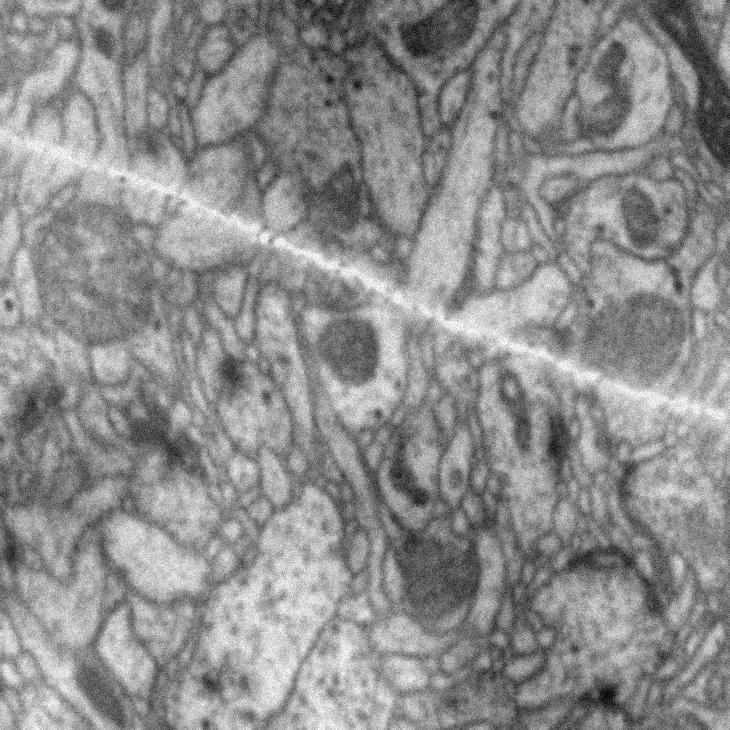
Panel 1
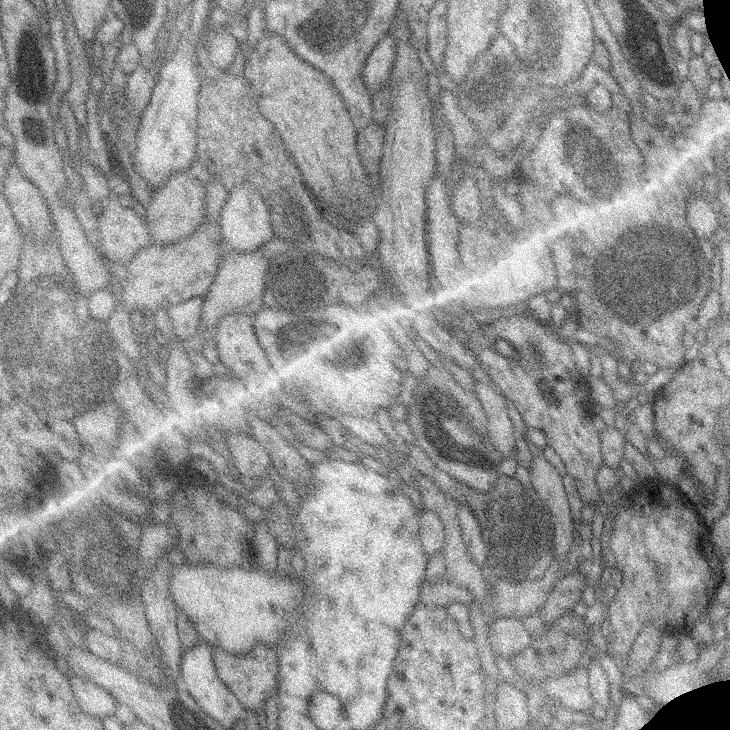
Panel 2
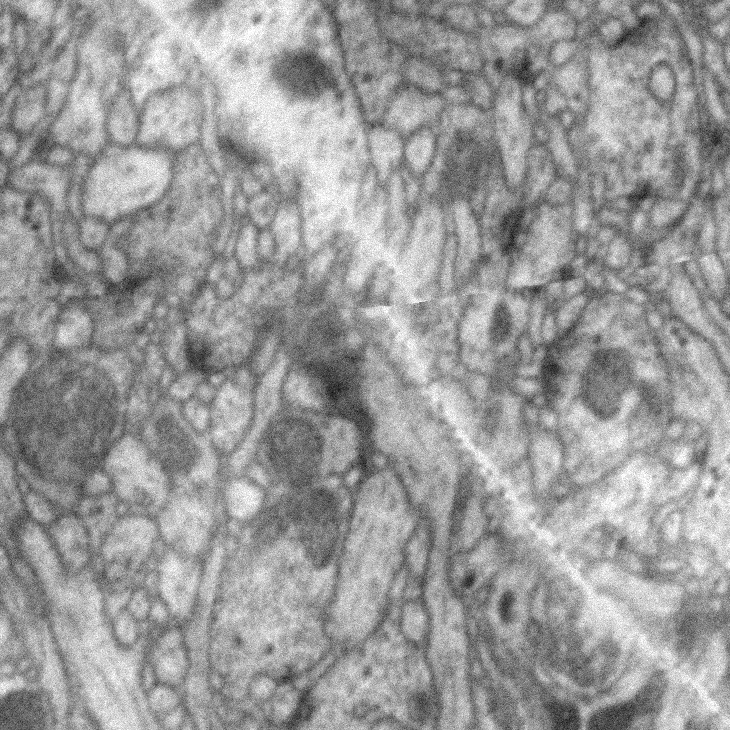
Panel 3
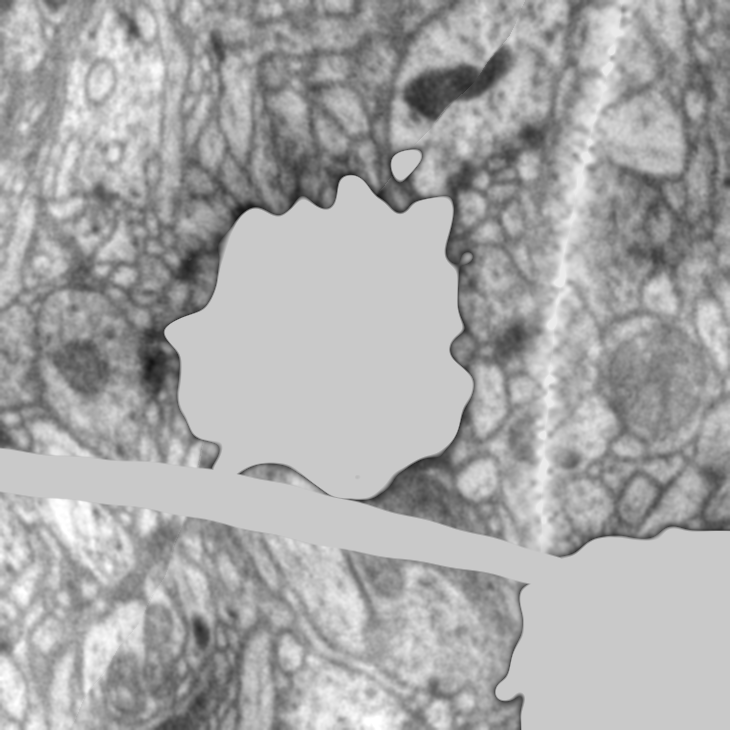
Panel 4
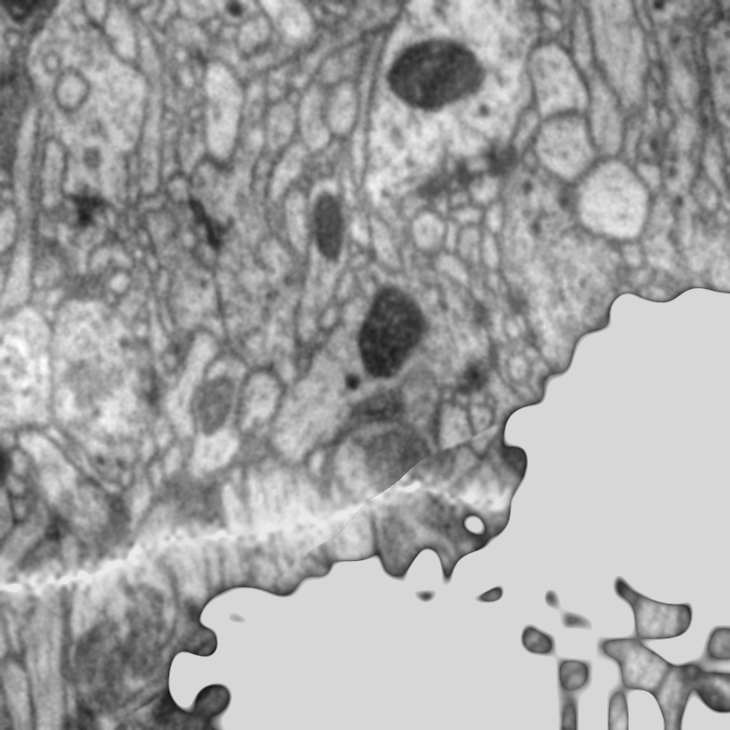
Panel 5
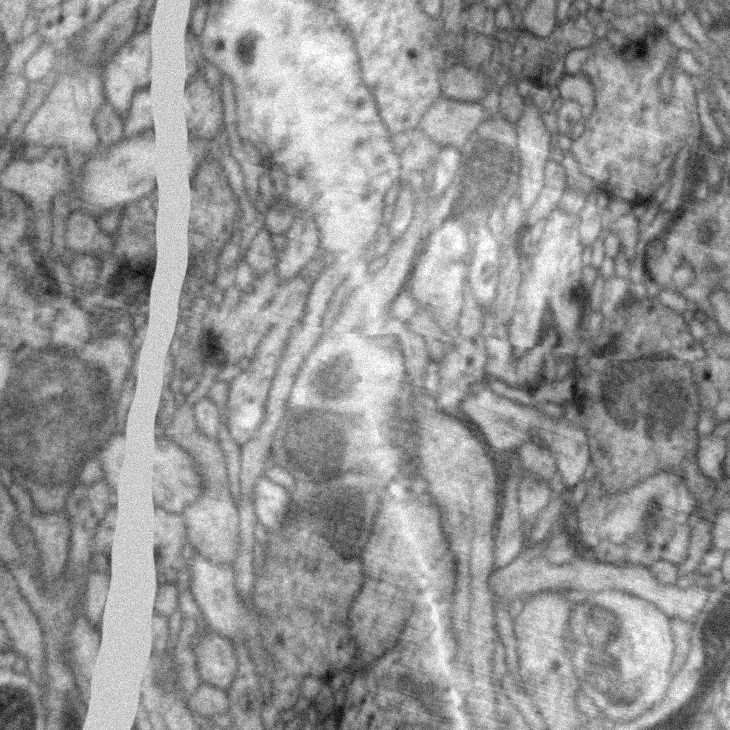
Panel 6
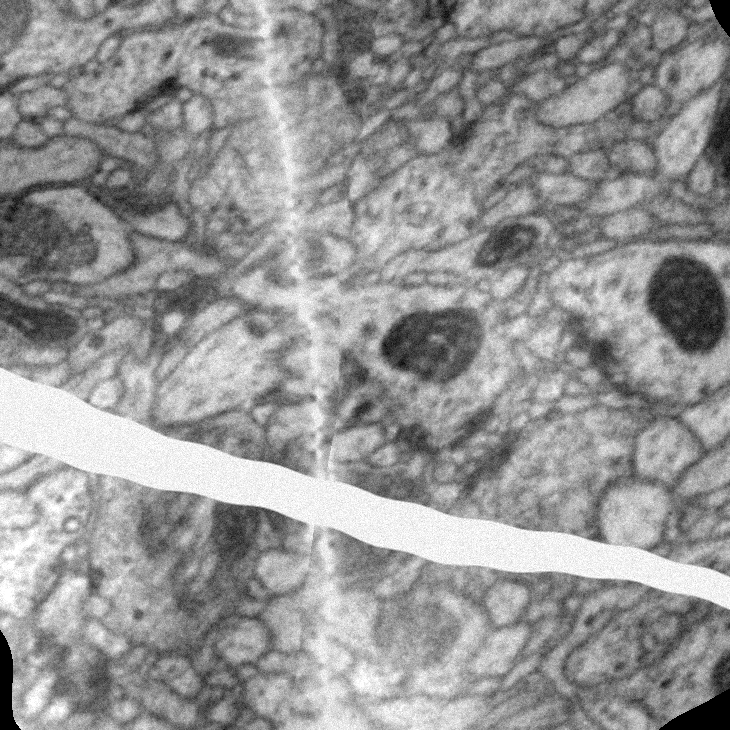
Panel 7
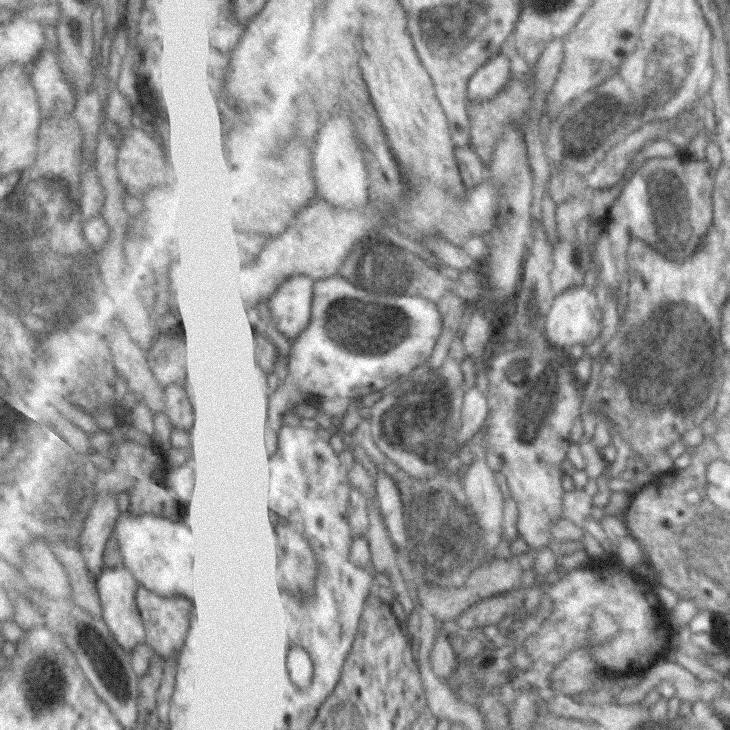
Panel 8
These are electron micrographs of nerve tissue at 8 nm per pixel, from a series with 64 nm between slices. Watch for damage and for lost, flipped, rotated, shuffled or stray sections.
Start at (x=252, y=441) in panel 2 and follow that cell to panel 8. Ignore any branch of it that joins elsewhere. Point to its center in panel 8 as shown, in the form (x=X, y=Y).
(x=177, y=404)

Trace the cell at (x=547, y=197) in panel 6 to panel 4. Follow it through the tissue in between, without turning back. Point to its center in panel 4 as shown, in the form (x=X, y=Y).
(x=211, y=147)

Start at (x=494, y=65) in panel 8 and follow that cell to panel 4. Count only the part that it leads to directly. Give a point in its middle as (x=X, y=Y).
(x=288, y=650)

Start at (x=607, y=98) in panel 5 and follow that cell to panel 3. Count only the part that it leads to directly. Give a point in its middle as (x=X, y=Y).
(x=124, y=121)

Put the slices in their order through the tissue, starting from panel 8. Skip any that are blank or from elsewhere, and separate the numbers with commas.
8, 2, 1, 6, 3, 4, 5, 7

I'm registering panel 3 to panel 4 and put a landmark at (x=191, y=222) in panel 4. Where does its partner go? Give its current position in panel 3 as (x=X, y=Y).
(x=565, y=225)

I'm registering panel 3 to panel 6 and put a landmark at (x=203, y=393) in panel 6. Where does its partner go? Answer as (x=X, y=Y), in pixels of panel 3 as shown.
(x=189, y=398)

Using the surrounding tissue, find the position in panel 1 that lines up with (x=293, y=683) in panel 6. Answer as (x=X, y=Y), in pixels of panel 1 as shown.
(x=289, y=43)

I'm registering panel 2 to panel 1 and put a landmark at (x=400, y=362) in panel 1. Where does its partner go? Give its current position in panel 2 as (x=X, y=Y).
(x=389, y=347)

